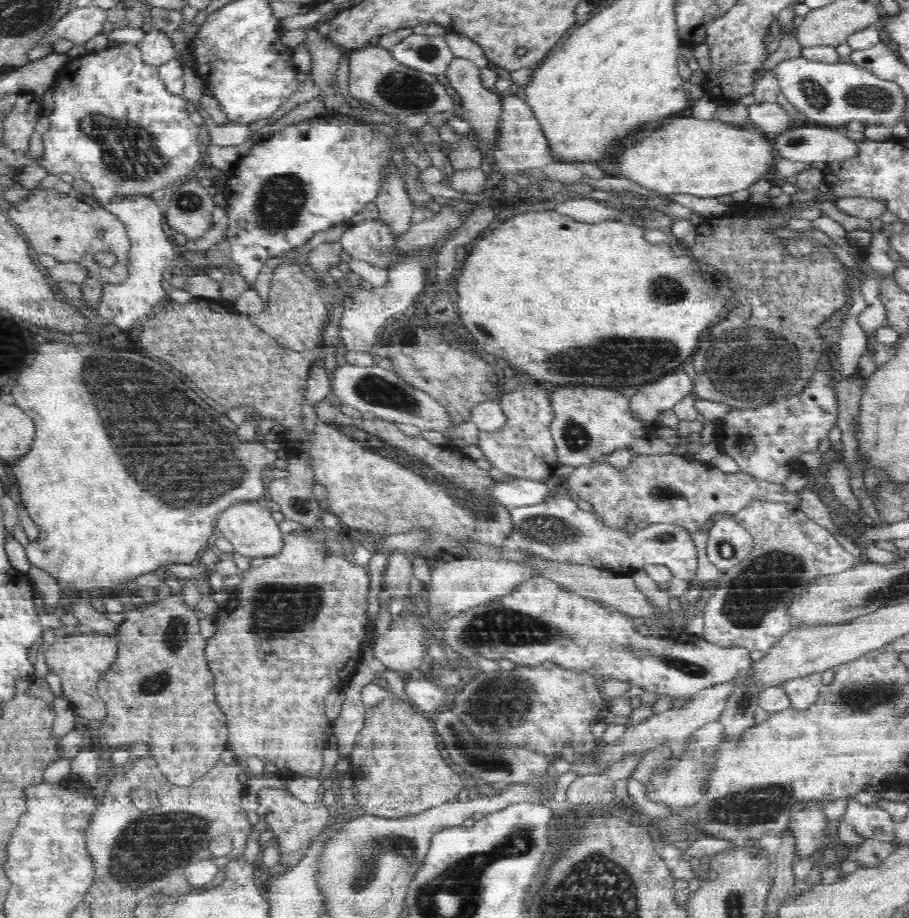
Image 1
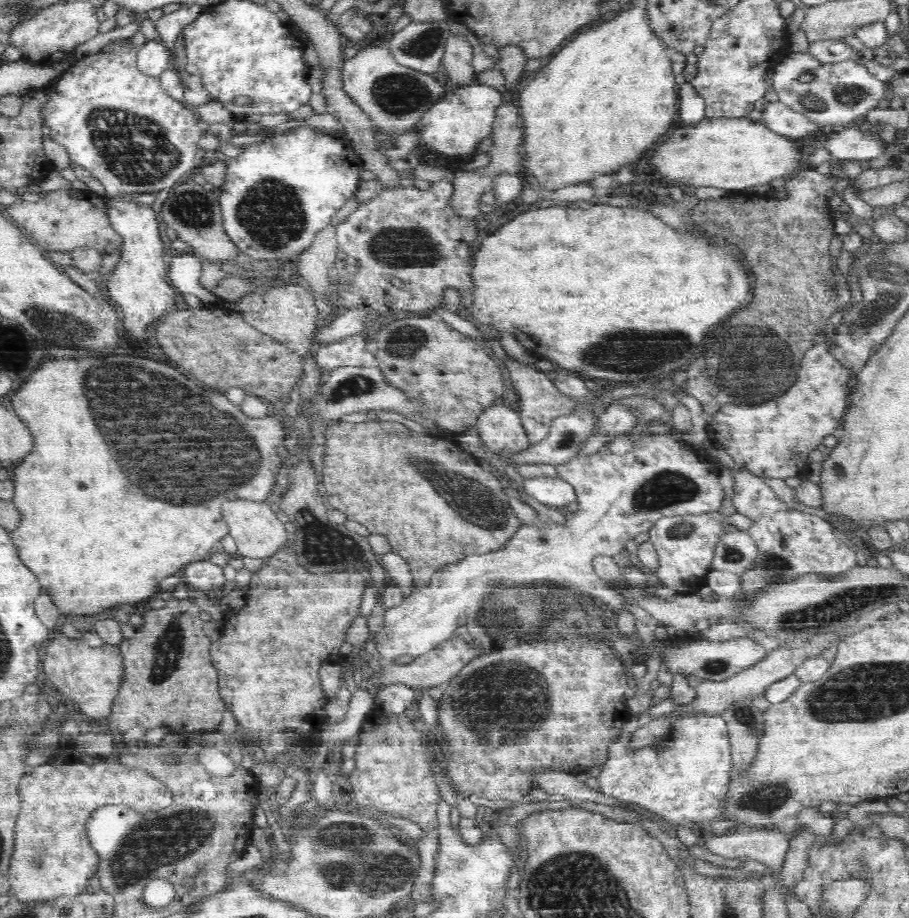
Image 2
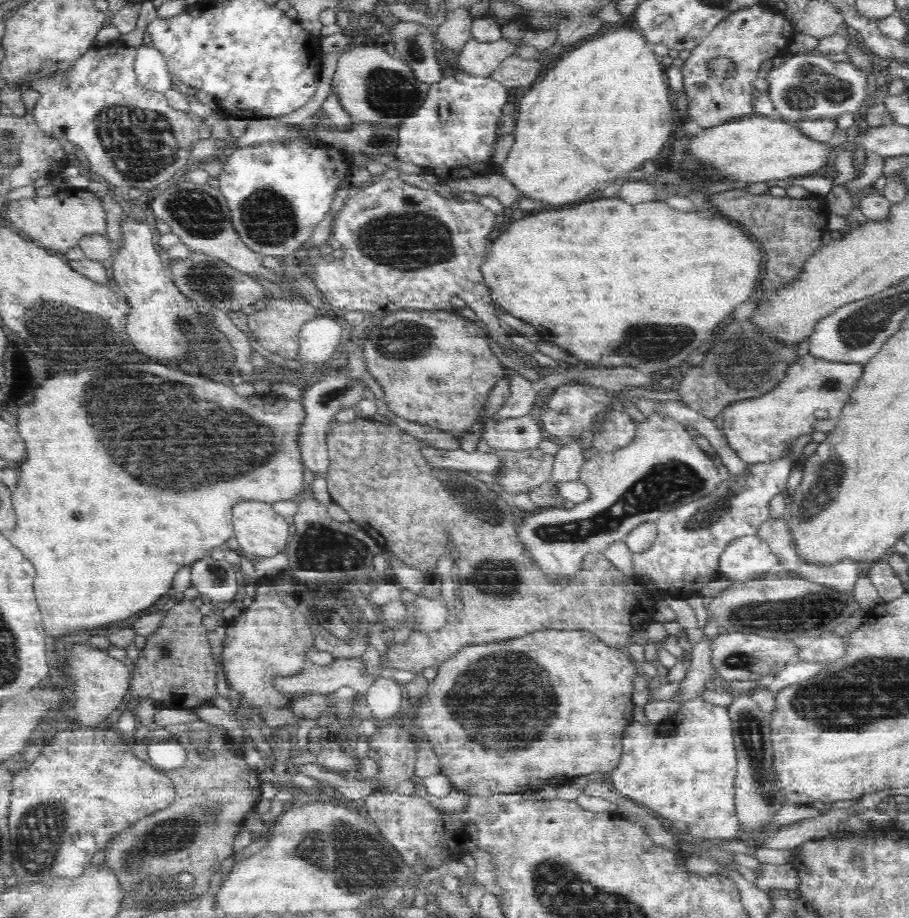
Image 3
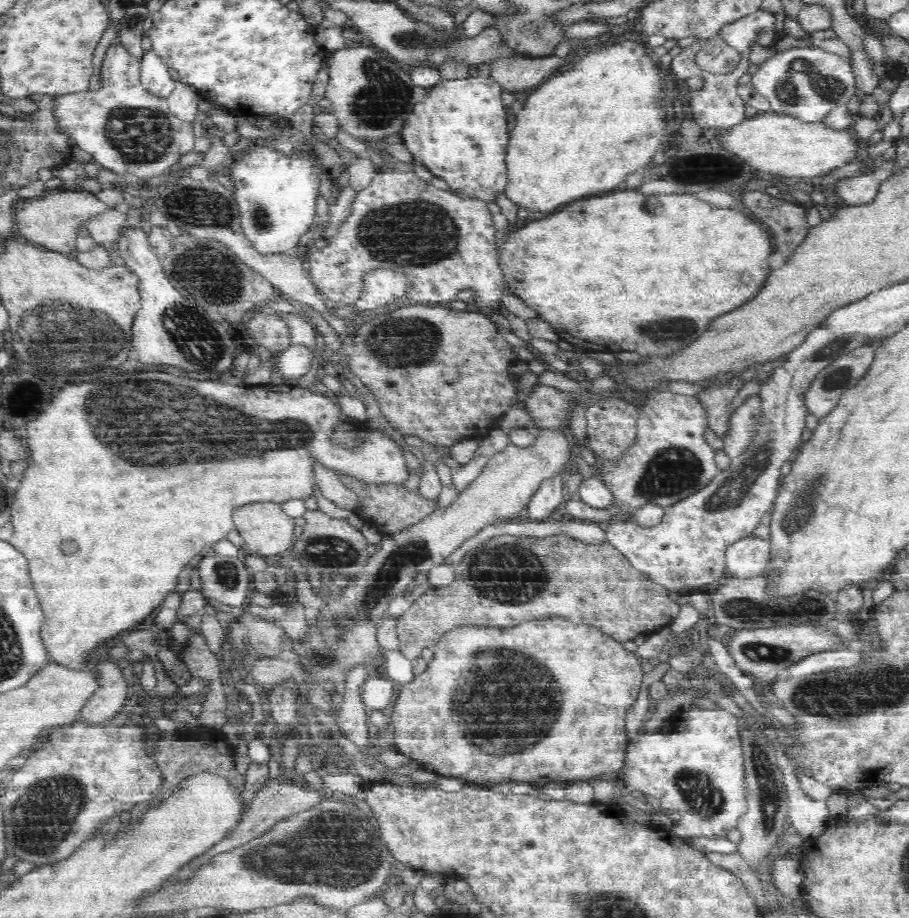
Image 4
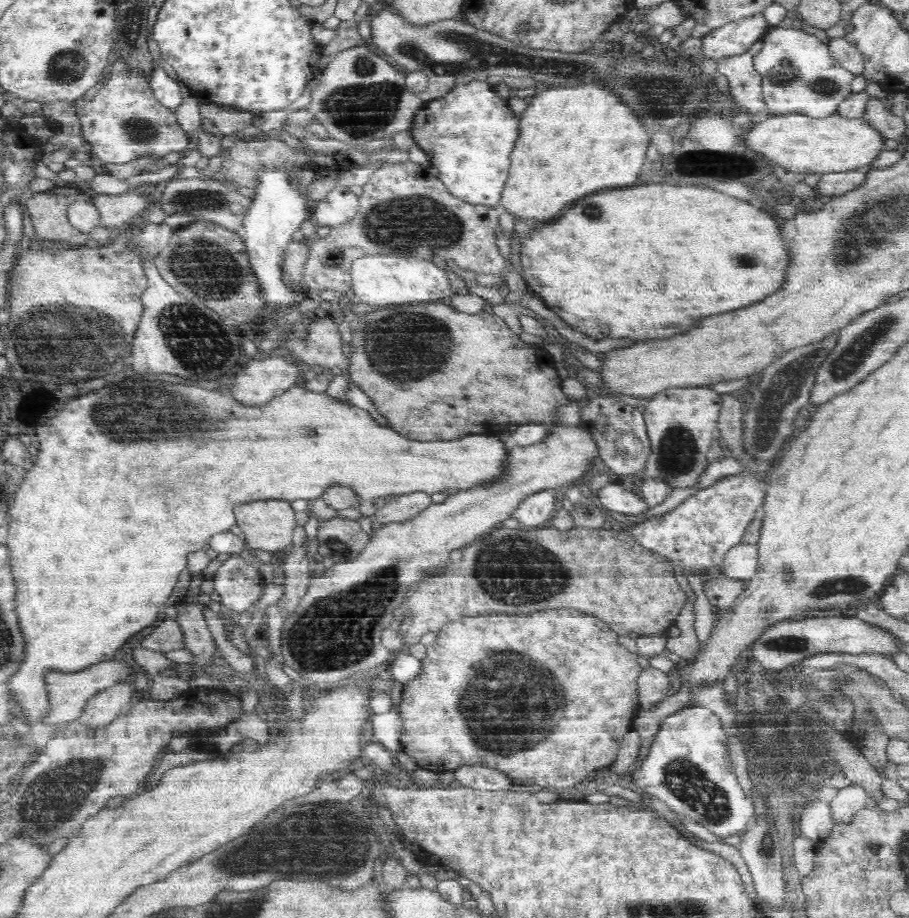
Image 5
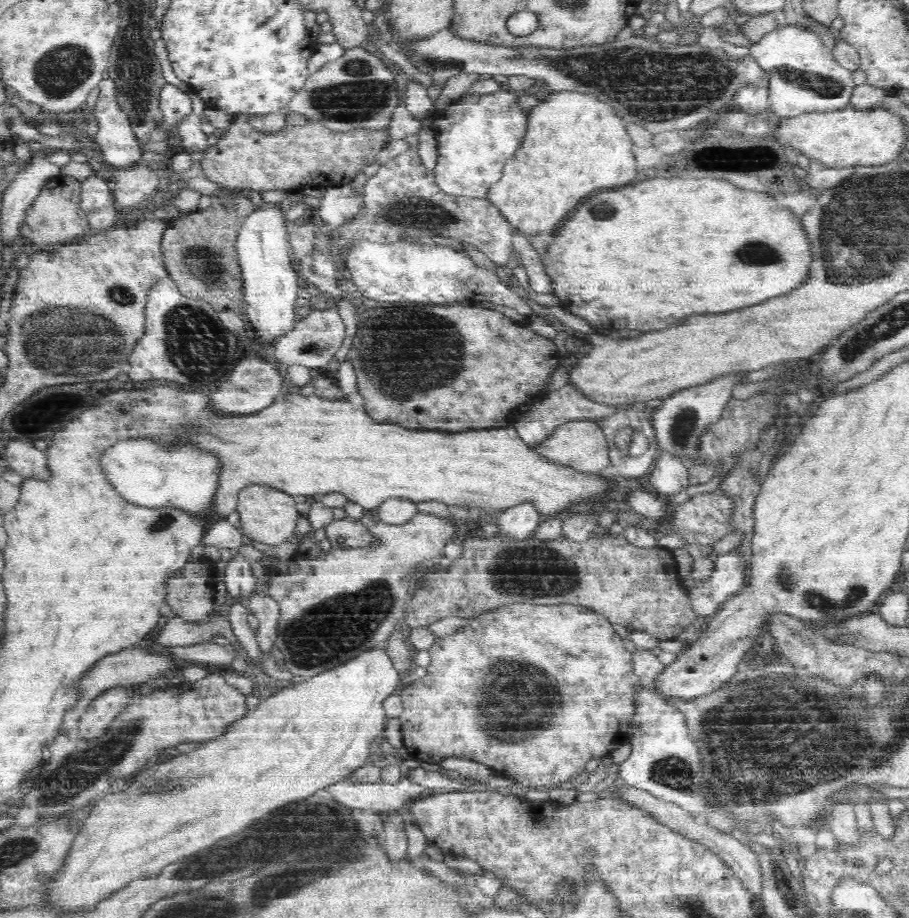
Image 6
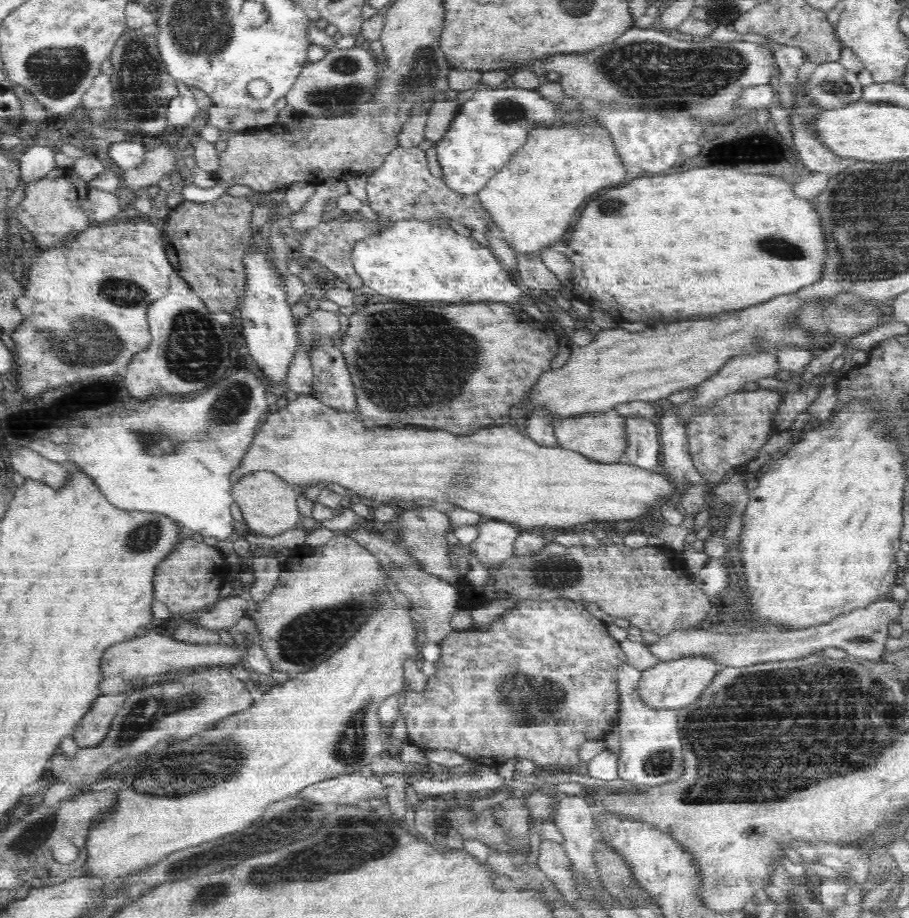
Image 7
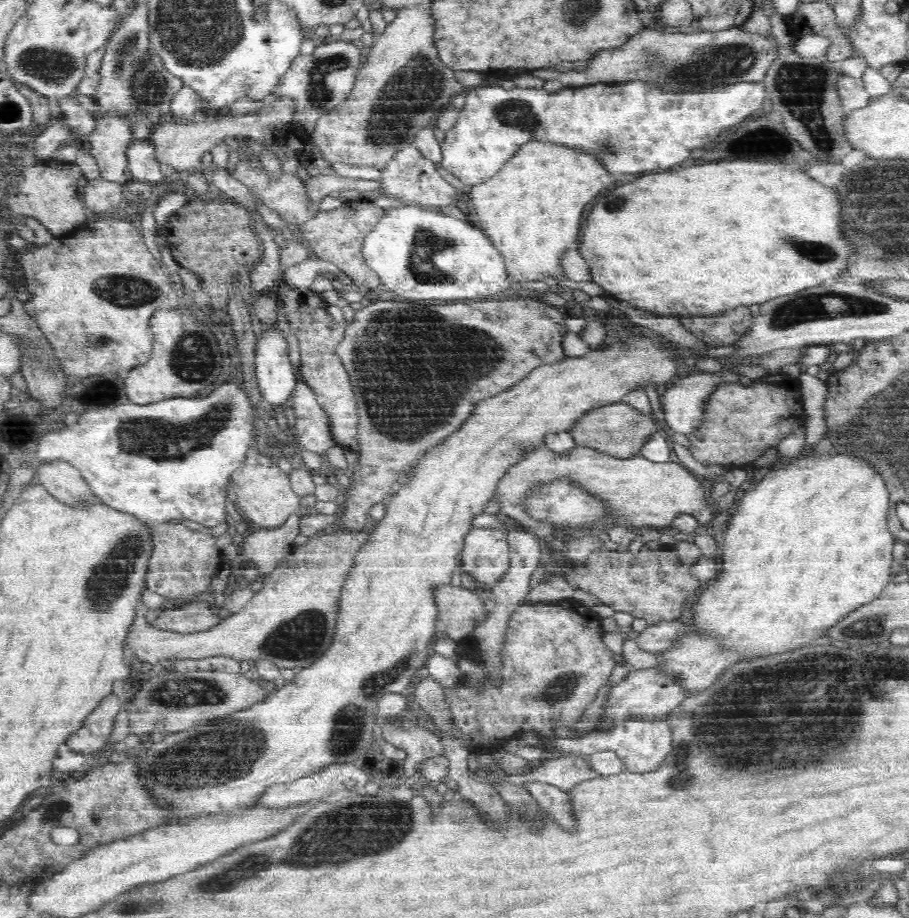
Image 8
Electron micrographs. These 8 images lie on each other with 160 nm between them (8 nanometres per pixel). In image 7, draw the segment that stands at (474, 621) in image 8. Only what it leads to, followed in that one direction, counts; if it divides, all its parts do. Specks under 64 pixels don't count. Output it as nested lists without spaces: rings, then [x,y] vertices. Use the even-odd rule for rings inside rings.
[[[371,524],[361,525],[344,533],[351,535],[360,545],[367,548],[379,560],[384,568],[385,575],[389,572],[389,576],[393,580],[392,583],[407,596],[413,606],[413,610],[419,614],[421,630],[424,633],[423,642],[441,642],[450,634],[458,632],[452,626],[452,616],[467,609],[465,600],[463,600],[461,584],[449,583],[441,578],[430,575],[430,573],[420,571],[414,565],[410,565],[410,561],[406,559],[406,553],[402,549],[398,549],[390,538],[386,539],[382,536],[376,530],[376,527]]]

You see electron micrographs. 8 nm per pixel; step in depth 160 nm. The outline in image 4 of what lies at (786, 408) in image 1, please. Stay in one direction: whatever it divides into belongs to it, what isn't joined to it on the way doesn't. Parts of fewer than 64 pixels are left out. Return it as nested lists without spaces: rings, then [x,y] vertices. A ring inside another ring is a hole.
[[[890,334],[888,336],[878,336],[878,338],[868,338],[866,343],[863,342],[854,351],[838,356],[837,360],[824,368],[806,392],[805,399],[809,413],[812,413],[818,419],[830,413],[838,404],[838,400],[845,390],[853,388],[866,375],[874,362],[874,358],[876,358],[876,352],[886,344],[885,340],[889,338]],[[758,395],[745,398],[745,402],[736,410],[736,414],[730,420],[729,435],[724,439],[724,454],[729,458],[738,456],[750,442],[752,430],[759,418],[760,399]]]

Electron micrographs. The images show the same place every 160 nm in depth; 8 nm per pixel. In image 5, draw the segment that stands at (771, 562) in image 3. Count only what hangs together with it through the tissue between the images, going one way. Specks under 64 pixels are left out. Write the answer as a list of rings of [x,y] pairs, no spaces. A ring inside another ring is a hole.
[[[738,543],[724,554],[720,564],[721,574],[724,577],[746,582],[756,572],[758,551],[756,545]]]

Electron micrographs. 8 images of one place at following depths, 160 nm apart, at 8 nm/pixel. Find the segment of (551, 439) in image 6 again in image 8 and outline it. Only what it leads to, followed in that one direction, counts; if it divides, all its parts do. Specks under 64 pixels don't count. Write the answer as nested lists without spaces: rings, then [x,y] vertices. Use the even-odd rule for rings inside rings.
[[[621,399],[618,402],[594,408],[570,432],[578,447],[595,448],[610,456],[626,458],[639,454],[653,434],[664,432],[664,428],[652,414],[642,413],[632,404]]]

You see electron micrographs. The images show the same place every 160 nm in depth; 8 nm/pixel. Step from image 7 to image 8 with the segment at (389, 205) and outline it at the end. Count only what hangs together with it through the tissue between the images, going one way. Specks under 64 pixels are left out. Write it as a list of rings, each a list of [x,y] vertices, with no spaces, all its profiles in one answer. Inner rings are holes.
[[[410,145],[394,155],[394,158],[382,169],[380,183],[384,191],[403,199],[404,204],[421,204],[426,207],[439,207],[450,204],[456,196],[456,188],[440,177],[436,167],[415,145]]]

